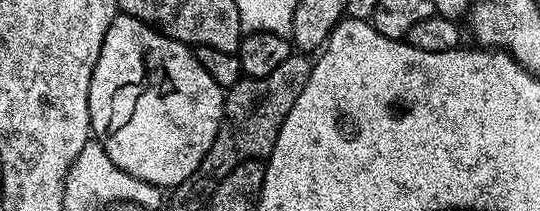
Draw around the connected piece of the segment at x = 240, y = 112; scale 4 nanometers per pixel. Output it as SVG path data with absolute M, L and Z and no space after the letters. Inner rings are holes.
M292 54L280 62L272 74L264 74L264 78L243 78L236 82L236 86L225 89L220 130L204 162L200 162L197 175L221 178L232 174L240 162L269 157L276 146L280 126L284 126L284 118L290 116L292 106L296 106L296 98L300 98L300 90L304 90L308 82L308 74L312 74L311 57Z

